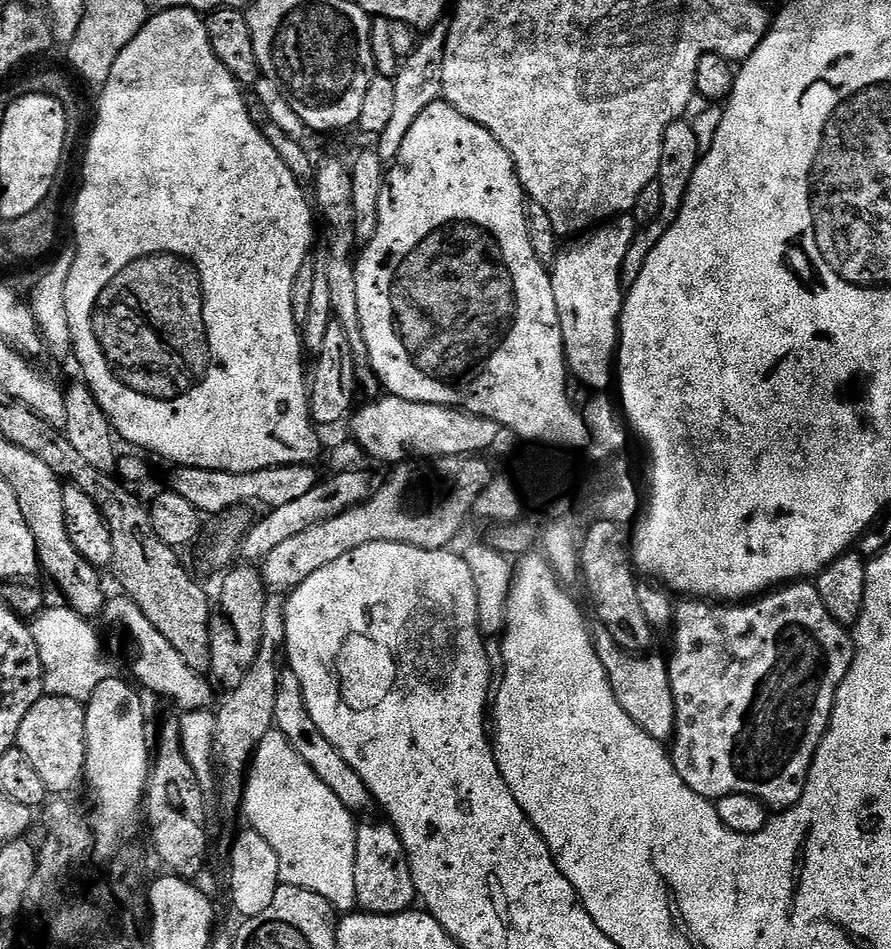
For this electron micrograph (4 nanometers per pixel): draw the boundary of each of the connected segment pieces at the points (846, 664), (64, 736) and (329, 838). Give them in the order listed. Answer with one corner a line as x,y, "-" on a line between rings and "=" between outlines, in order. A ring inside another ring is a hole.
793,582
751,602
709,602
699,598
684,598
681,601
675,605
676,649
673,650
672,657
667,657
666,660
668,677
672,683
672,693
676,702
676,734
670,741
674,770
682,774
682,782
686,782
686,786
690,786
694,794
704,796
713,802
730,794
746,794
757,796
772,810
793,808
798,798
802,798
802,790
808,781
814,754
826,734
832,717
838,686
842,686
856,653
849,629
834,618
830,618
830,610
826,610
815,583
812,582
=
45,695
30,710
26,710
26,718
22,718
22,726
18,726
16,747
26,754
26,759
32,763
34,770
42,777
42,782
50,794
68,794
72,787
78,785
84,778
84,763
86,762
86,708
81,701
74,698
=
278,731
268,732
252,755
244,782
242,816
248,819
247,827
266,838
278,854
283,883
322,894
340,914
351,913
357,907
354,894
357,821
350,809
342,806
338,794
298,758
294,746

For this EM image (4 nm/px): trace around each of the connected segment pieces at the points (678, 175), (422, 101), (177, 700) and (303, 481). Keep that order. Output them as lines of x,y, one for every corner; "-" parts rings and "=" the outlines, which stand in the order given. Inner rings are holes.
681,118
675,120
670,126
666,126
666,134
662,138
662,162
658,177
658,182
662,186
662,210
651,224
637,231
636,240
630,246
626,254
626,262
620,271
621,285
630,286
636,281
646,258
650,258
654,246
658,246
658,242
668,233
669,226
678,218
684,196
688,193
690,178
694,178
694,170
700,165
701,155
694,130
687,119
=
437,26
425,36
428,37
425,40
423,37
409,56
403,57
400,69
397,70
394,77
394,111
390,122
386,125
386,130
382,130
382,134
374,144
374,151
385,162
395,161
398,150
402,150
402,142
406,139
406,134
410,134
410,126
414,126
414,122
418,122
418,114
422,114
422,110
426,110
426,106
441,99
444,90
442,62
448,42
448,28
=
116,594
105,601
103,617
112,624
125,626
127,632
134,638
136,658
132,666
137,680
148,690
160,694
176,705
183,713
211,709
216,702
211,681
201,673
196,672
176,651
174,646
142,614
142,610
134,605
129,596
=
280,465
278,467
263,468
252,472
230,472
206,470
202,467
177,467
173,472
171,491
181,494
182,498
193,503
201,515
223,515
227,510
239,507
242,502
258,502
267,509
286,506
295,499
302,498
307,491
312,490
320,481
313,465

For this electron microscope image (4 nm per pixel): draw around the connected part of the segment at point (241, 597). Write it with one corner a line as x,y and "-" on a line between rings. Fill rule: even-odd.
244,566
248,568
233,567
228,577
220,584
220,601
215,601
214,611
208,621
208,641
210,642
209,656
210,676
217,685
221,684
221,689
231,690
237,688
246,678
246,670
254,666
254,658
260,652
260,639
262,638
262,614
264,613
264,602
266,599
266,589
264,577
261,569
256,566

